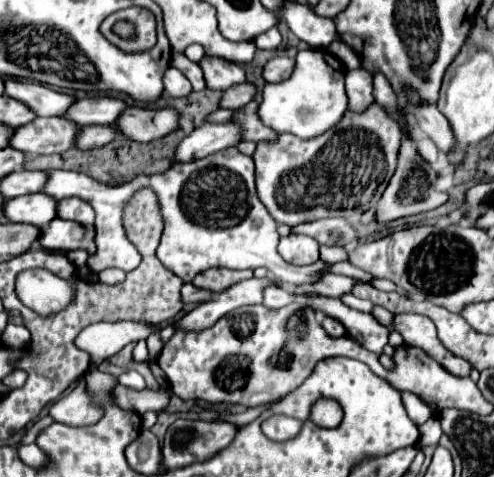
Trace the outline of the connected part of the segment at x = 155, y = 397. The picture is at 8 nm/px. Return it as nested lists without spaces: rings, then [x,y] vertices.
[[[120,383],[114,385],[110,391],[114,403],[124,409],[124,411],[136,411],[136,413],[146,413],[146,411],[164,411],[170,403],[170,389],[166,385],[160,385],[160,389],[130,389]]]

